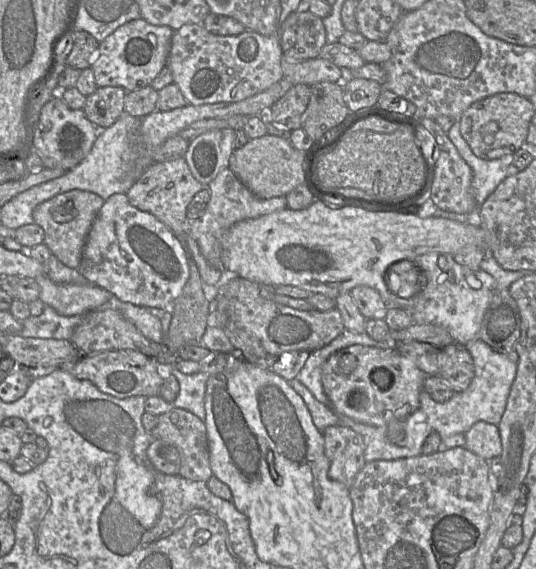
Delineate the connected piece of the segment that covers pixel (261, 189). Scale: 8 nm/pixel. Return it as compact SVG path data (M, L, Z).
M266 134L250 139L243 147L233 150L229 168L235 176L256 196L274 198L285 196L295 187L306 182L308 153L294 148L291 143L278 136Z

